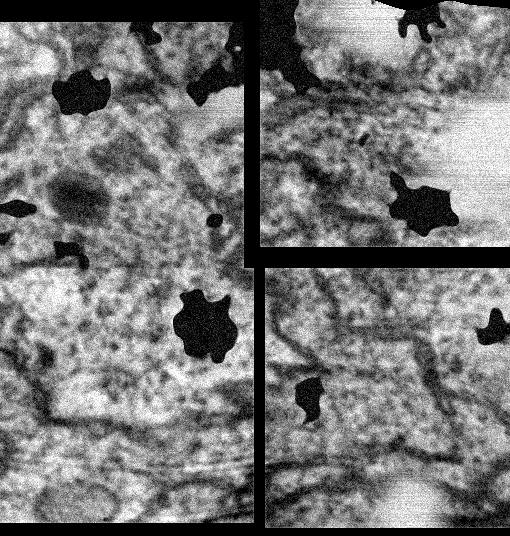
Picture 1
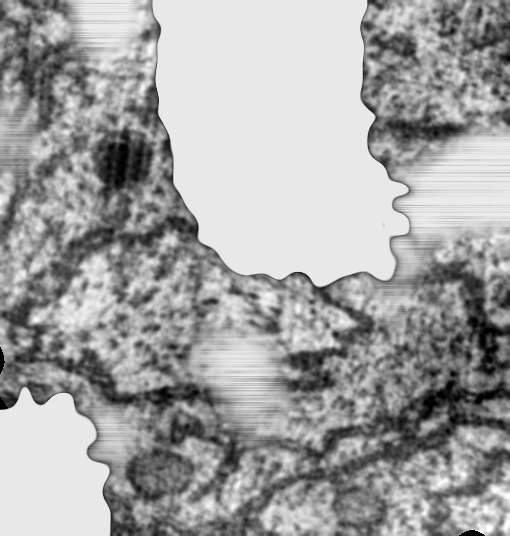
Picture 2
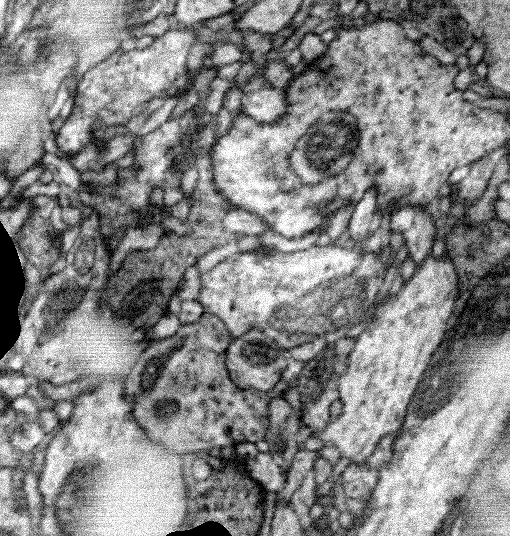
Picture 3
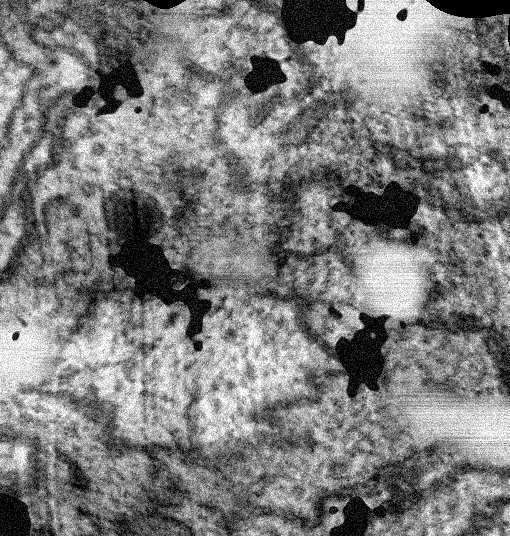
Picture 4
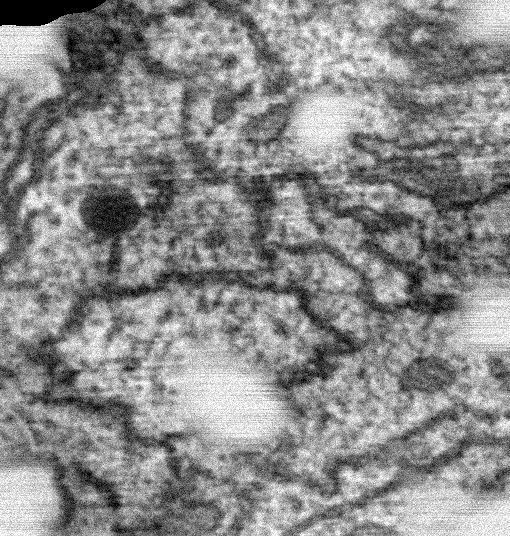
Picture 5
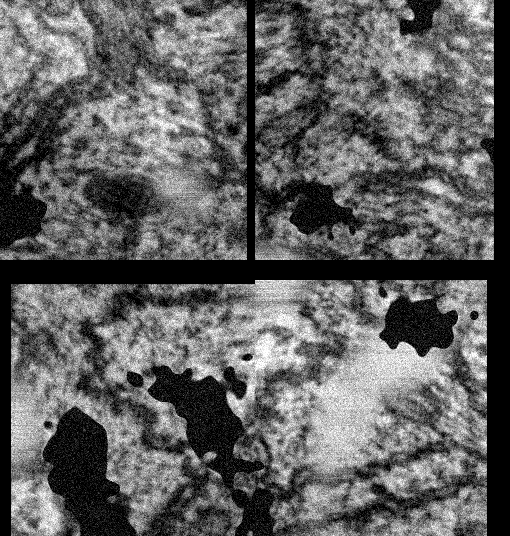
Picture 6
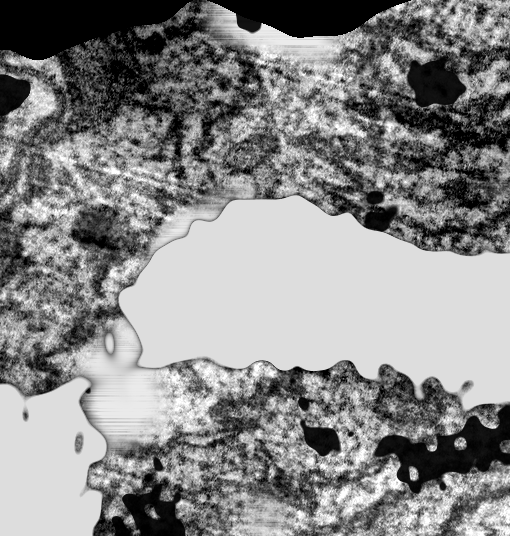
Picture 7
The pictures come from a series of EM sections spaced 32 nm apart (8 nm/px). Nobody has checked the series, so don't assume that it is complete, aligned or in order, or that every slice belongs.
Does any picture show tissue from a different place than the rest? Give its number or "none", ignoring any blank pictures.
3

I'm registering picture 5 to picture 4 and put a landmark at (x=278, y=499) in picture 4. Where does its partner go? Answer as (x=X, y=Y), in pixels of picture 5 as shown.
(x=296, y=467)

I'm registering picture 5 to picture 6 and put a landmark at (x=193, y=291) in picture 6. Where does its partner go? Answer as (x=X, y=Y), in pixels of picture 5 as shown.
(x=166, y=275)

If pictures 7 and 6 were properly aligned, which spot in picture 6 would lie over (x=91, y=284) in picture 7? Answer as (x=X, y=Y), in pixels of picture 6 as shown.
(x=117, y=244)

